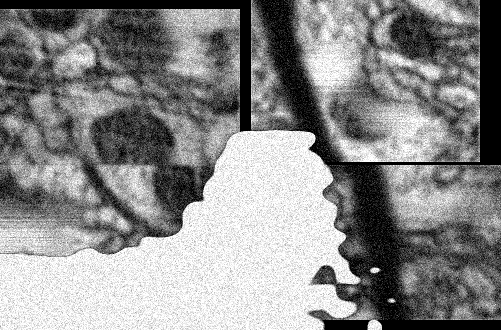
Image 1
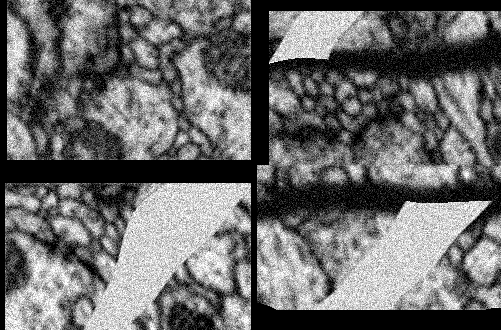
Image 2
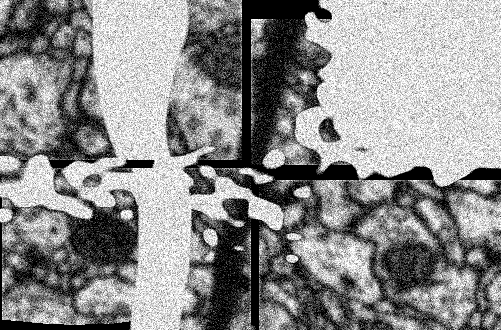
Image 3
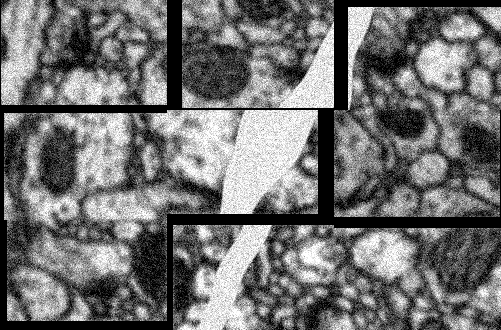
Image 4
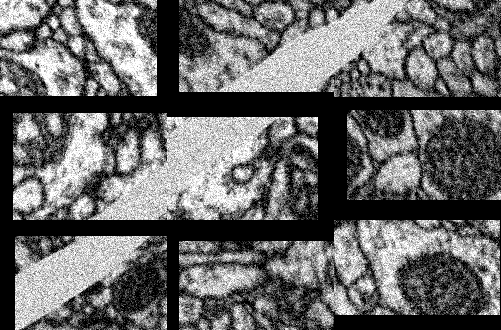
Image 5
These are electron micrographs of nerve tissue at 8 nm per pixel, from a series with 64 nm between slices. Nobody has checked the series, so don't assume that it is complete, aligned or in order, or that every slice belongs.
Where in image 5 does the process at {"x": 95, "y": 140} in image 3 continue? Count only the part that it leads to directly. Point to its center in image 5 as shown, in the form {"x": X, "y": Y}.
{"x": 128, "y": 151}

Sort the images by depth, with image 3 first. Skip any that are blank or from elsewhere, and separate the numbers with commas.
3, 4, 2, 1, 5

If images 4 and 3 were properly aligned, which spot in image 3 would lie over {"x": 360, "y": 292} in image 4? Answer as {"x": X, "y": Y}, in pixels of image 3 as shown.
{"x": 300, "y": 289}

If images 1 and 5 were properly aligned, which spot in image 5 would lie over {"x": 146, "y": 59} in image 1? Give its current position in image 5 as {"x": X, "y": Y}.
{"x": 469, "y": 185}

